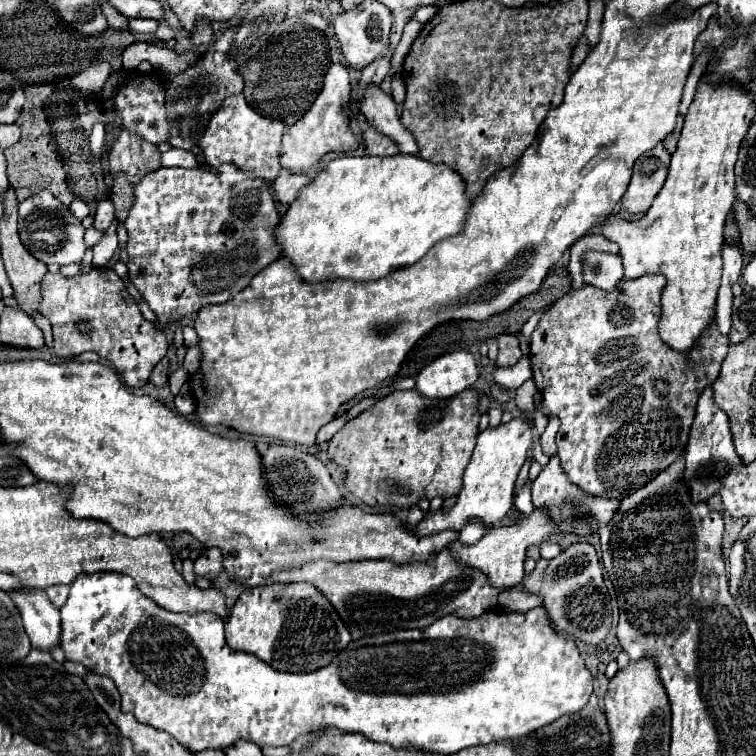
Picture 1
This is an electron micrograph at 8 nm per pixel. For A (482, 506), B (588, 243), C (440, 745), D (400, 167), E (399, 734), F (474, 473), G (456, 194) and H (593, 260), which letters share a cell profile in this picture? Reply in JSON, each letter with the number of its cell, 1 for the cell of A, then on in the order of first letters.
{"A":1,"B":2,"C":3,"D":4,"E":3,"F":1,"G":4,"H":5}

